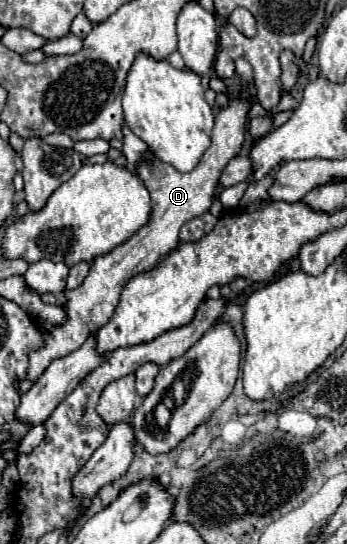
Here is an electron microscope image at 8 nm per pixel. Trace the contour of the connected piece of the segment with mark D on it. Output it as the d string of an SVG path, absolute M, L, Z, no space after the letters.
M252 97L234 99L228 103L228 107L216 111L212 145L206 149L200 163L190 173L180 173L172 165L166 165L158 159L136 169L138 177L148 187L152 203L154 203L154 211L152 211L150 221L138 233L134 233L126 243L118 245L108 255L96 257L92 267L90 267L88 277L84 279L84 283L78 289L64 291L64 295L66 295L64 311L66 311L68 319L60 327L44 325L46 347L30 353L30 369L28 369L28 377L24 381L20 381L20 393L26 393L32 387L32 383L44 373L44 369L50 365L50 361L76 351L86 341L86 337L90 333L96 333L100 327L104 327L110 321L110 317L114 315L114 309L120 301L120 293L126 287L128 279L132 279L138 273L152 271L162 259L166 259L168 253L172 253L178 247L180 227L186 221L204 215L210 209L212 197L214 197L214 187L220 179L222 169L242 149L246 123L248 123L248 111L250 111L252 103L254 103Z

